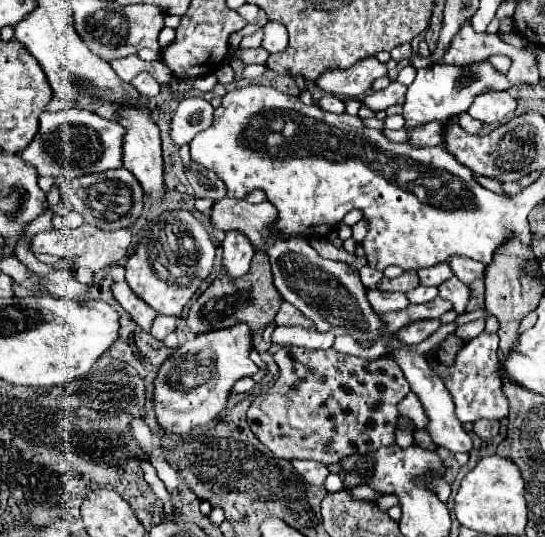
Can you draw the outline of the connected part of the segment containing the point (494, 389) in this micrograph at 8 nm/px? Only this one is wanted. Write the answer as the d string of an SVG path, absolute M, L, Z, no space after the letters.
M482 333L476 339L468 341L458 353L456 363L452 367L440 365L436 359L430 359L432 369L442 377L448 391L456 403L456 415L462 423L474 423L478 419L504 419L508 415L508 401L502 393L502 381L496 375L498 365L498 335Z

